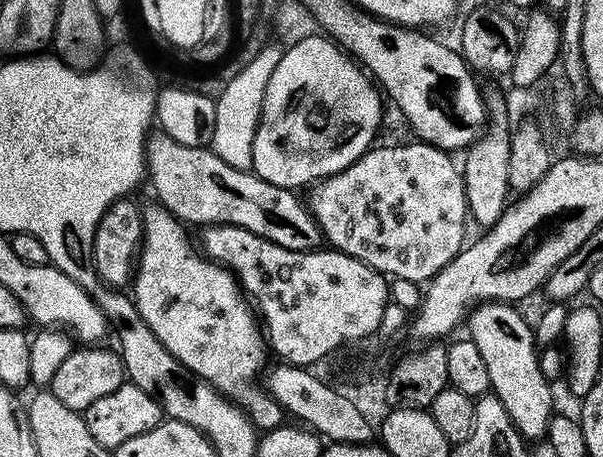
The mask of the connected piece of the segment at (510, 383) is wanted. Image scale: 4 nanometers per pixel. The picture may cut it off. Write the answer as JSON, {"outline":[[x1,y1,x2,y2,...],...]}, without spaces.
{"outline":[[490,301,473,308,467,316,468,338,479,349,484,363,487,364,487,377,492,394,503,401,503,409,511,417,521,438,544,440,549,421,555,414,553,391,541,372,541,363,537,360,538,344,535,331,516,306]]}

